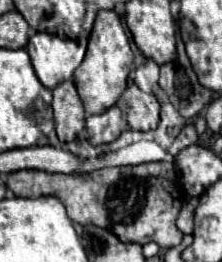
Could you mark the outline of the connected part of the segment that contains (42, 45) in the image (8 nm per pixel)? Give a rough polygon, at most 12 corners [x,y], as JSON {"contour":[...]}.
{"contour":[[35,33],[25,51],[39,81],[69,81],[85,43]]}

